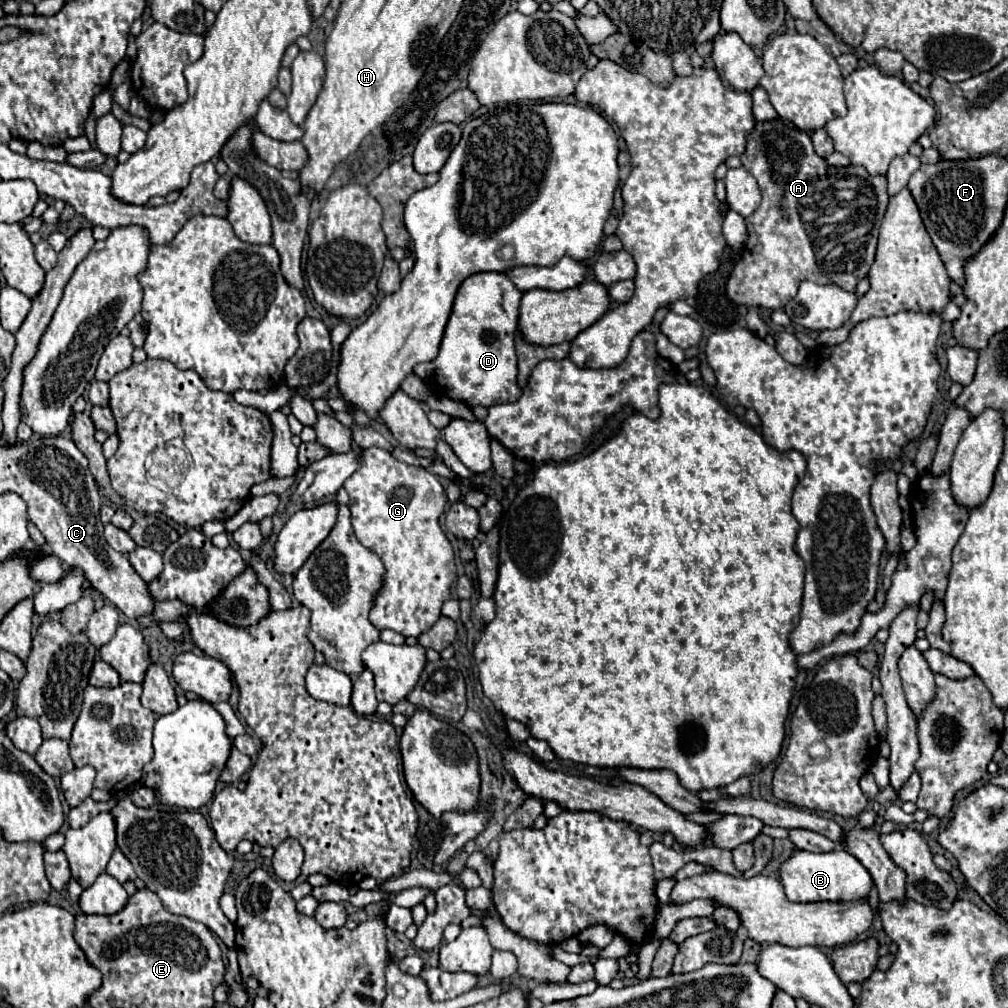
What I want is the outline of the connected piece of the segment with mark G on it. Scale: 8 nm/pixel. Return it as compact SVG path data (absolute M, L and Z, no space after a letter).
M368 447L364 449L362 465L352 473L352 477L346 479L344 489L350 495L352 527L356 539L366 549L374 551L386 567L384 589L376 597L376 603L370 611L370 623L378 629L392 629L404 637L420 637L436 623L436 619L440 619L442 603L452 597L450 587L456 581L454 551L440 527L440 515L444 513L446 505L446 493L440 481L426 469L406 465L380 447Z

